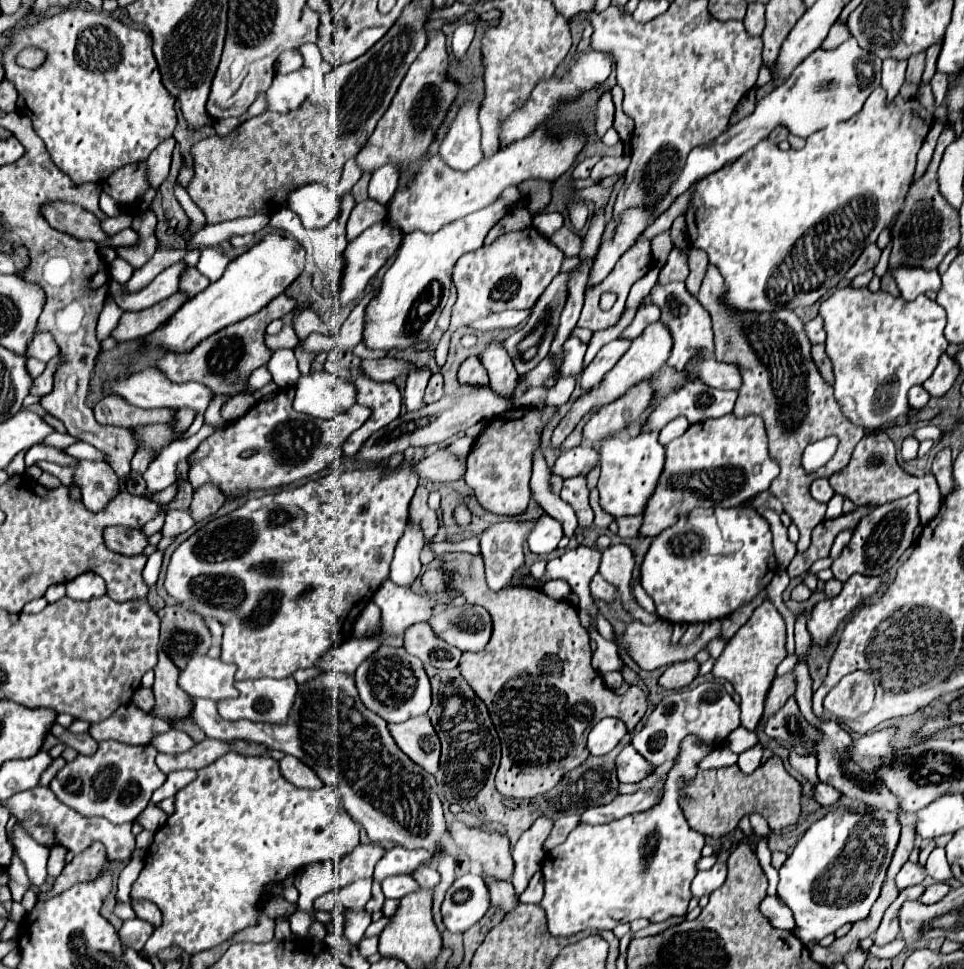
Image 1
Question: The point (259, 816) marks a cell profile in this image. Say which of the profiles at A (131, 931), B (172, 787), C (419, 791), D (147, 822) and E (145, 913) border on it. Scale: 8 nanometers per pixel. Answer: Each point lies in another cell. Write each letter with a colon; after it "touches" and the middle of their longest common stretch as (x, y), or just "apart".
A: touches (148, 939)
B: touches (187, 785)
C: touches (352, 818)
D: touches (162, 825)
E: touches (154, 904)

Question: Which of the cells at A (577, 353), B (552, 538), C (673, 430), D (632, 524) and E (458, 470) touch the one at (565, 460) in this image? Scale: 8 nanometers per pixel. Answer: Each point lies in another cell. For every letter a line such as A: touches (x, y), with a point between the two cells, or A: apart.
A: apart
B: apart
C: apart
D: apart
E: apart

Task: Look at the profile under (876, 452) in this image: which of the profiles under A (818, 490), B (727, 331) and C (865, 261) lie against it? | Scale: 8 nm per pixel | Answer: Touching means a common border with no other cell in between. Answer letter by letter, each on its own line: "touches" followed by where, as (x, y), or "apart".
A: touches (831, 486)
B: touches (850, 457)
C: apart

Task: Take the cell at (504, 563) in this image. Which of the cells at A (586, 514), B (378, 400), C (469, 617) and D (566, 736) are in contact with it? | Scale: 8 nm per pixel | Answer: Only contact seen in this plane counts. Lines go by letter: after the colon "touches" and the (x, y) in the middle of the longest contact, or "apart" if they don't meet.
A: apart
B: apart
C: apart
D: touches (486, 578)

